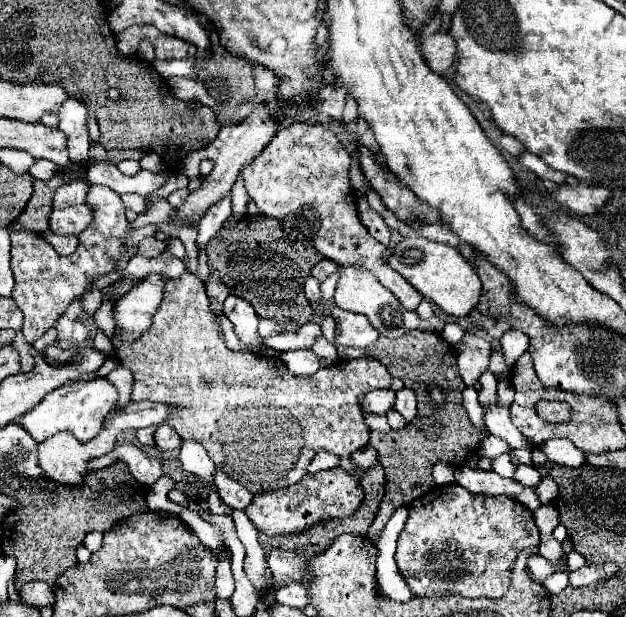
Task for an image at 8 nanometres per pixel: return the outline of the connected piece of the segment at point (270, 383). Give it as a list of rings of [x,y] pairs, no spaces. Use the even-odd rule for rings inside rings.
[[[183,273],[179,279],[165,281],[163,301],[143,337],[139,337],[135,343],[121,343],[119,339],[113,343],[117,357],[133,373],[131,401],[147,399],[175,403],[181,413],[167,423],[177,429],[181,439],[203,445],[215,467],[227,477],[243,483],[253,495],[298,483],[321,449],[337,455],[339,467],[347,469],[349,475],[361,481],[363,471],[351,461],[351,453],[363,449],[369,441],[369,427],[361,415],[359,397],[371,389],[389,389],[393,381],[377,359],[361,357],[339,361],[329,369],[317,371],[315,375],[295,377],[287,371],[279,357],[271,359],[233,351],[223,341],[219,317],[211,311],[205,285],[193,273]]]

